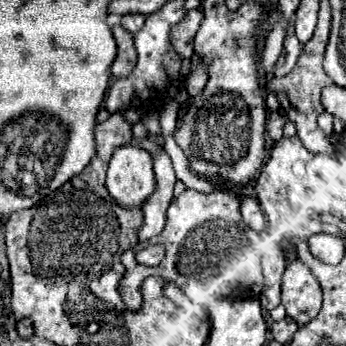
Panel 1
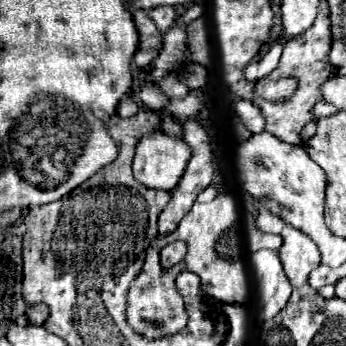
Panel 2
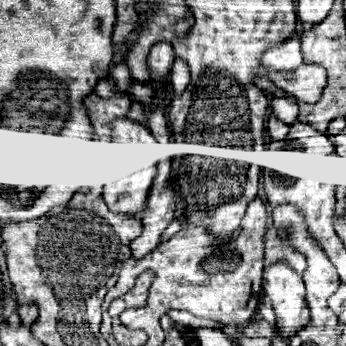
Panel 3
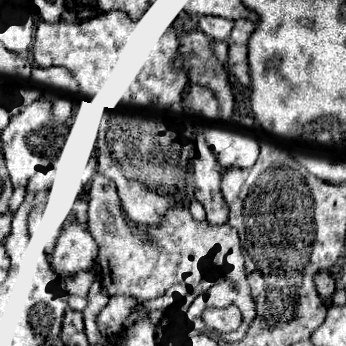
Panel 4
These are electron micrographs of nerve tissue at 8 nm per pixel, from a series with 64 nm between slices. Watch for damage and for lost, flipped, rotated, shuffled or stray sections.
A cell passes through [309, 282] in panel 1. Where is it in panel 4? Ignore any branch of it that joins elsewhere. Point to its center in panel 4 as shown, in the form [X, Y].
[76, 253]

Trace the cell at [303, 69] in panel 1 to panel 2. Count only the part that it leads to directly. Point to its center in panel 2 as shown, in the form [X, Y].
[306, 55]

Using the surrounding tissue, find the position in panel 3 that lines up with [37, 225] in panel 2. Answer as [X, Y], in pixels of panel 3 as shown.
[18, 238]

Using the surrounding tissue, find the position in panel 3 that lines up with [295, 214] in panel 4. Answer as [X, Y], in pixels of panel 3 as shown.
[60, 246]

